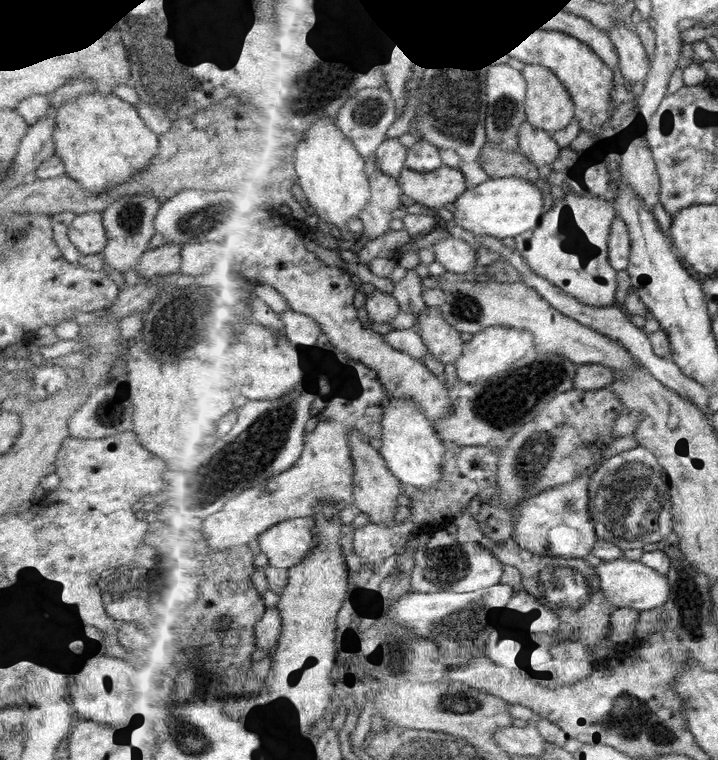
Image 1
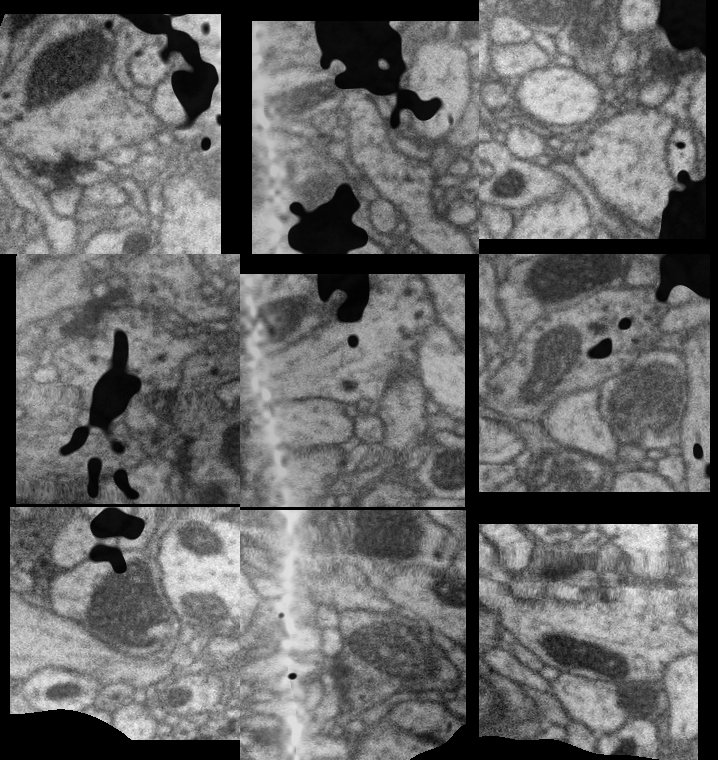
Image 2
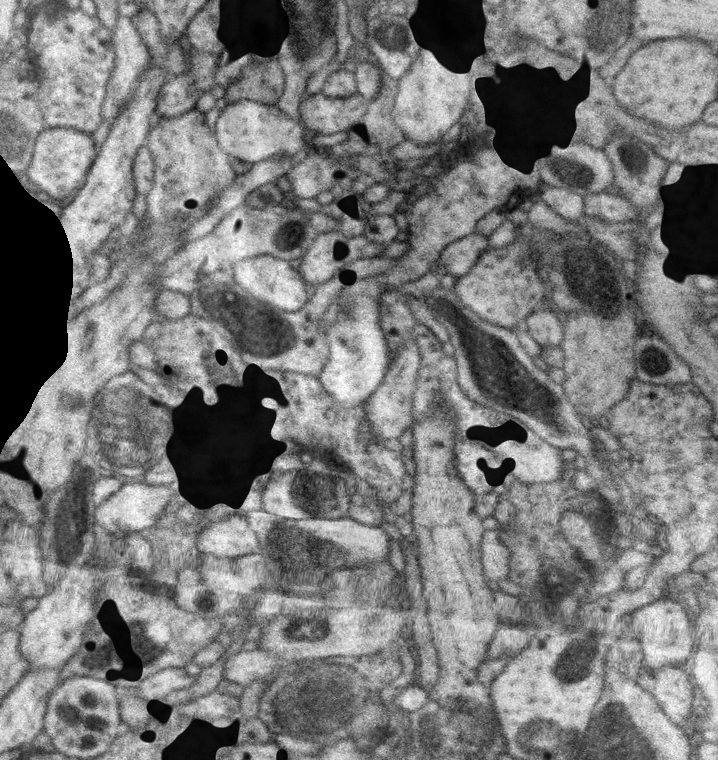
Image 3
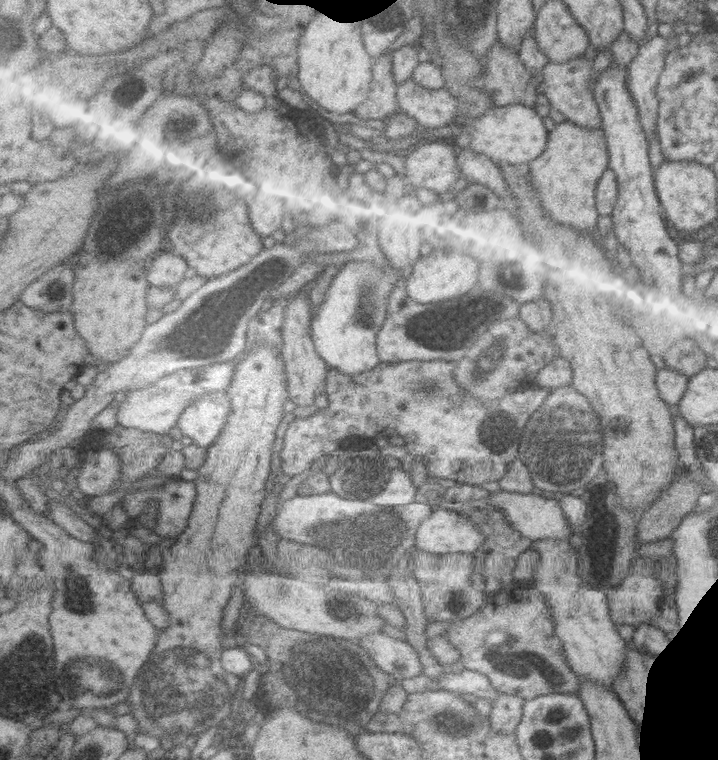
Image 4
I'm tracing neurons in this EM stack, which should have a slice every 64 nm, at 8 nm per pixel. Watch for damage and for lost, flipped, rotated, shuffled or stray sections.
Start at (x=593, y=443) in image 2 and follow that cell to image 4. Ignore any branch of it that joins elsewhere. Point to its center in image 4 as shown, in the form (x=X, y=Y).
(x=462, y=439)

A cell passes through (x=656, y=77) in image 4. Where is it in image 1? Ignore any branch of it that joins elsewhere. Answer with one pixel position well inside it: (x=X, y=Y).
(x=638, y=170)

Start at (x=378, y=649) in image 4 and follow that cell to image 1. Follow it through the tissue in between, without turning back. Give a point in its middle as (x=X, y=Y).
(x=528, y=741)

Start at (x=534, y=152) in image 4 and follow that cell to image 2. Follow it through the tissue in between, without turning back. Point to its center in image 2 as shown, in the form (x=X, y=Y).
(x=562, y=97)

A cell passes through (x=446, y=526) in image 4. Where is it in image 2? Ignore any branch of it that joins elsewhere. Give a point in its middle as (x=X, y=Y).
(x=514, y=551)

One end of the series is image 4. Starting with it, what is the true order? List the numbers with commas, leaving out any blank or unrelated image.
4, 3, 1, 2

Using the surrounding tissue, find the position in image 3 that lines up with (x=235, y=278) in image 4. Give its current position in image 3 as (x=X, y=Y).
(x=478, y=321)

